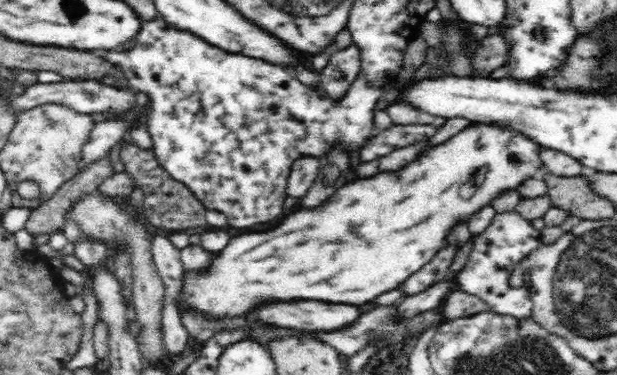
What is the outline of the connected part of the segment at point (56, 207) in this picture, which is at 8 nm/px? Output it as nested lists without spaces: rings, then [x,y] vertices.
[[[108,157],[88,165],[84,171],[78,172],[71,180],[63,183],[48,201],[37,204],[29,215],[25,229],[33,235],[56,232],[62,227],[65,213],[112,175],[112,163]]]

